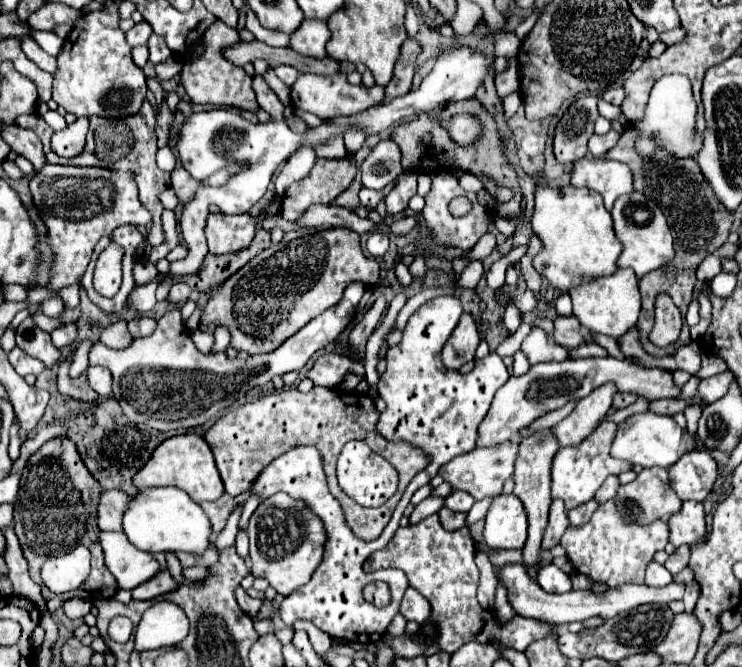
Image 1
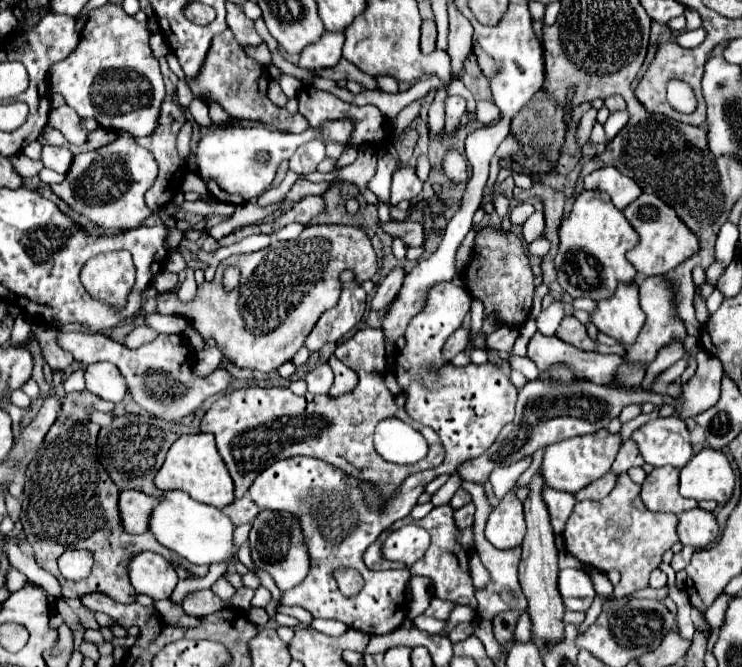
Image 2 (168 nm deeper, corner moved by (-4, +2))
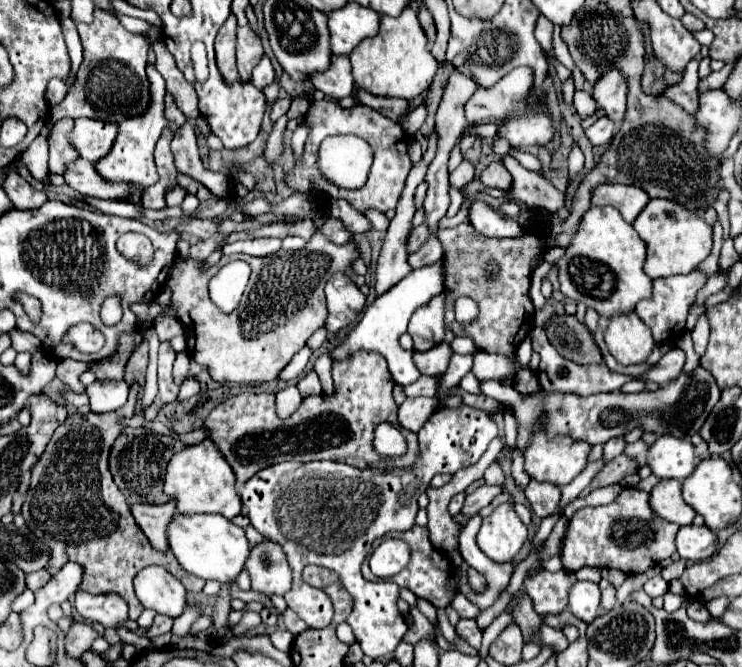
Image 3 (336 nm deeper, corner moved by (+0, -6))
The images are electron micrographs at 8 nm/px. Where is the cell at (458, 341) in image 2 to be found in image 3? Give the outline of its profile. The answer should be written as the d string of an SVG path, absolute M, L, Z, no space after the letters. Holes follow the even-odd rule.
M447 343L435 345L431 351L413 351L415 367L421 371L421 375L443 375L449 365L451 349Z

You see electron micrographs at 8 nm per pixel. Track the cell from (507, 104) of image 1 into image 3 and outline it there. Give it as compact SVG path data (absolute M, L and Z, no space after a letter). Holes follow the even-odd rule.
M591 207L579 225L573 243L567 247L565 257L557 261L561 293L569 299L583 301L605 317L619 313L633 313L641 299L651 297L653 279L643 273L645 243L619 211L613 207Z

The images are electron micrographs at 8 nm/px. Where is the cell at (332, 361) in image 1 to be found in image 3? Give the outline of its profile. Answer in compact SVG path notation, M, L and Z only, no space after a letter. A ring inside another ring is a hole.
M315 371L307 373L303 379L297 381L297 389L301 393L301 397L309 397L309 395L319 395L321 393L321 383Z

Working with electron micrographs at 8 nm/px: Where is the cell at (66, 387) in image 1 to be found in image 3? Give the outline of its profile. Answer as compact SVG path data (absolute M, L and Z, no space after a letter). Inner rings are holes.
M135 381L131 385L129 403L123 409L103 415L69 415L67 421L53 433L45 453L33 467L31 485L21 511L27 527L51 547L51 561L47 565L51 575L55 575L59 565L67 561L83 565L85 577L81 589L89 593L119 593L129 603L129 615L133 619L137 619L143 611L143 605L135 599L133 579L147 565L165 567L191 593L199 593L205 585L203 579L183 571L173 553L161 553L151 547L143 531L139 531L125 495L111 479L111 443L115 443L125 429L119 419L133 417L137 395L139 383Z

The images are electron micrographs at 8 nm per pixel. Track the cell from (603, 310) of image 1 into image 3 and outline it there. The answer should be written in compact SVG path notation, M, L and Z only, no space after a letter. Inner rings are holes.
M637 313L611 317L605 331L605 345L621 365L639 365L651 355L655 341L651 329L643 325Z

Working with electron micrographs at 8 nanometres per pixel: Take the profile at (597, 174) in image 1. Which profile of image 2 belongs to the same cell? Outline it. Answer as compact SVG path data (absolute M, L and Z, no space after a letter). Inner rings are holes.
M601 167L585 175L583 183L585 183L585 189L607 191L607 195L611 197L617 209L627 207L627 203L633 203L641 195L641 187L633 179L619 173L615 167Z

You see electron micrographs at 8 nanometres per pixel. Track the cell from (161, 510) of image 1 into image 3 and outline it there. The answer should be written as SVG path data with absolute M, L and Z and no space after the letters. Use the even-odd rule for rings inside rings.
M177 513L169 525L169 547L183 565L195 577L215 579L219 583L229 583L245 569L251 545L245 531L233 525L223 515L181 515Z

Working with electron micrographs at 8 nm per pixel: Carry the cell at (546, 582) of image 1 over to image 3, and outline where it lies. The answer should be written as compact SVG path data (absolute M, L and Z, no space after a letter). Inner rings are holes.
M577 581L569 591L569 609L577 619L585 623L591 623L597 617L597 611L601 607L599 603L601 603L601 591L597 583Z

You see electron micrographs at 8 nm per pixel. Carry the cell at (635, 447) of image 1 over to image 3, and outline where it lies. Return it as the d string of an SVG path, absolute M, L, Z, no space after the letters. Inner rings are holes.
M671 435L659 437L647 453L647 463L651 471L661 479L683 481L695 471L695 451L691 441L677 439Z

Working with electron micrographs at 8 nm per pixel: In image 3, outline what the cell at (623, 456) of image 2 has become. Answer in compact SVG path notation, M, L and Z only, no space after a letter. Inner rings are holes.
M637 441L637 443L631 443L625 447L625 455L629 457L635 457L639 461L639 465L645 465L647 463L647 445L643 441Z

